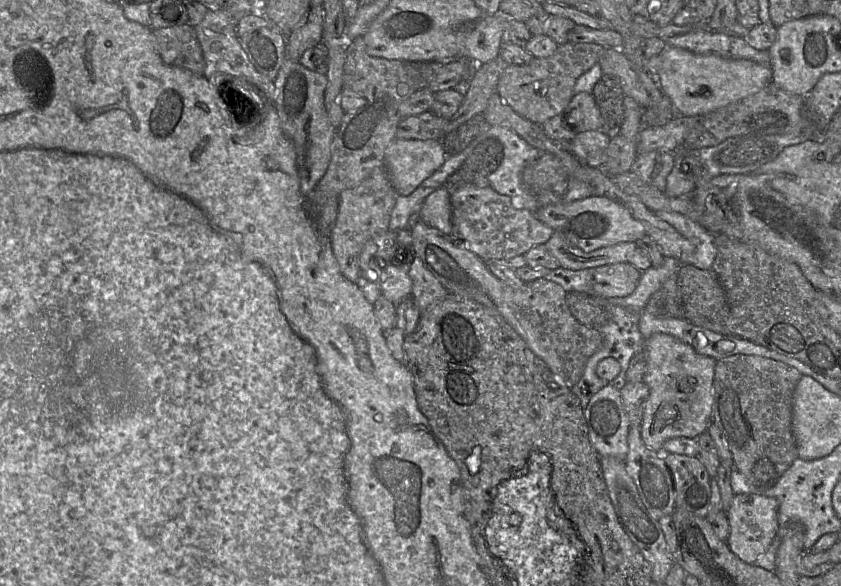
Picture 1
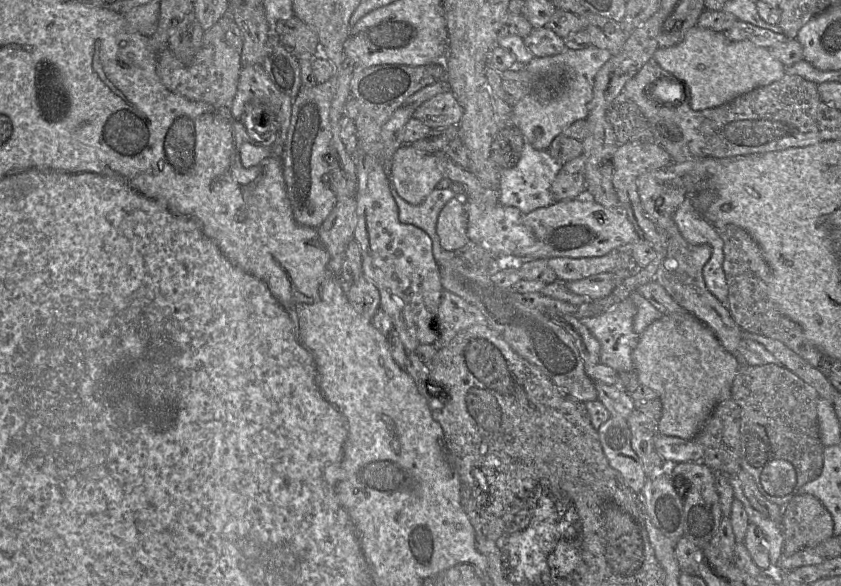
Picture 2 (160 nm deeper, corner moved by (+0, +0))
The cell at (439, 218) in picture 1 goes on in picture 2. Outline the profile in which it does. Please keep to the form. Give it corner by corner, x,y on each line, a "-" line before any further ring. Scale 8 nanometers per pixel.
456,195
441,210
436,225
441,246
447,251
457,251
470,240
467,234
468,214
465,203

